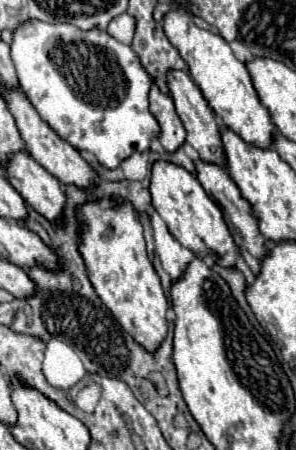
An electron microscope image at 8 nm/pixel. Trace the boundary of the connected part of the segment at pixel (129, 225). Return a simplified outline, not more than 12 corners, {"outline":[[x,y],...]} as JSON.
{"outline":[[128,202],[84,204],[90,282],[148,352],[168,334],[160,278]]}

